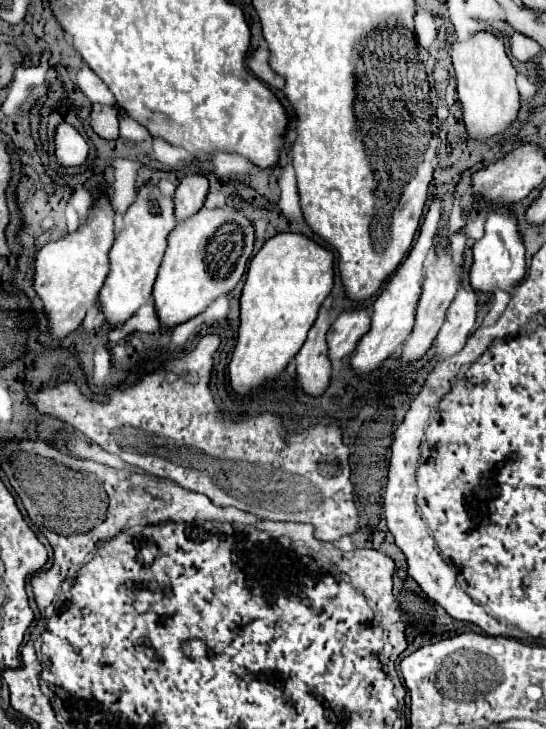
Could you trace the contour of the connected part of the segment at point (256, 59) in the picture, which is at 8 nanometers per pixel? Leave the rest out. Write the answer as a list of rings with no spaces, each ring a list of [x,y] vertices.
[[[261,45],[259,49],[255,49],[255,53],[247,59],[249,69],[253,71],[255,77],[259,77],[265,85],[273,87],[273,89],[283,89],[285,87],[285,79],[279,77],[271,67],[269,67],[269,49],[265,45]]]

